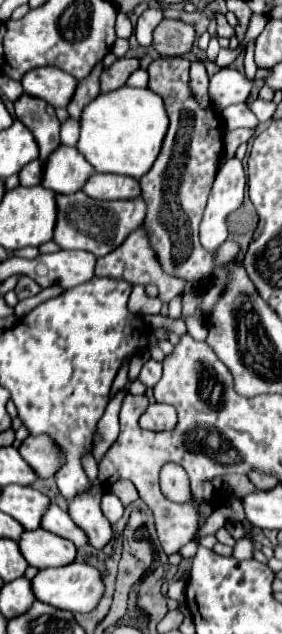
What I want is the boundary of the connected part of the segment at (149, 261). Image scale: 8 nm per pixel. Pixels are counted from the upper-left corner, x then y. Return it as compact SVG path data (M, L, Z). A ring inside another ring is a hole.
M137 228L137 232L133 232L133 236L129 236L129 240L125 240L125 244L121 244L121 248L115 248L115 252L97 260L95 276L123 280L131 286L155 284L159 288L159 300L161 302L169 302L183 286L183 280L173 280L171 276L165 276L165 272L161 272L161 266L155 262L153 250L149 248L149 244L145 244L145 232L141 232L141 228Z

